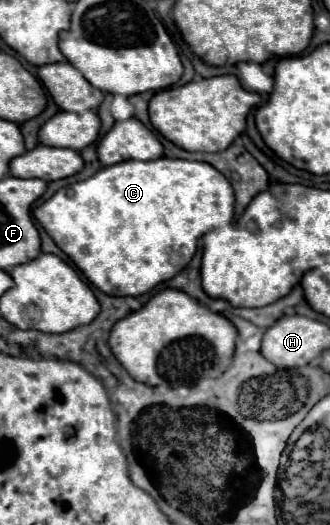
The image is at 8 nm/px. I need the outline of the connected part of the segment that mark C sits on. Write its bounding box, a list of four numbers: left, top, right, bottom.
[33,157,235,297]

